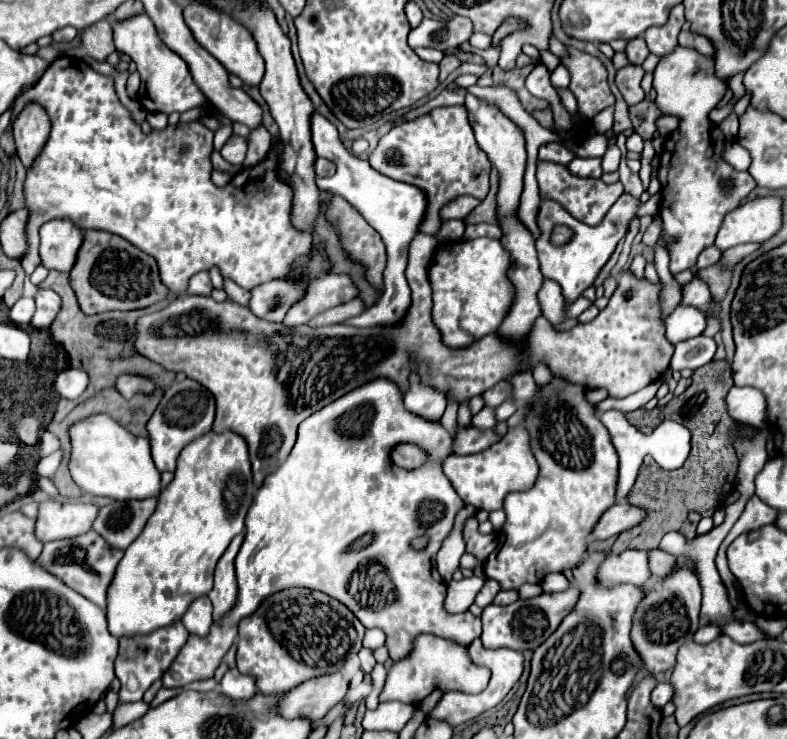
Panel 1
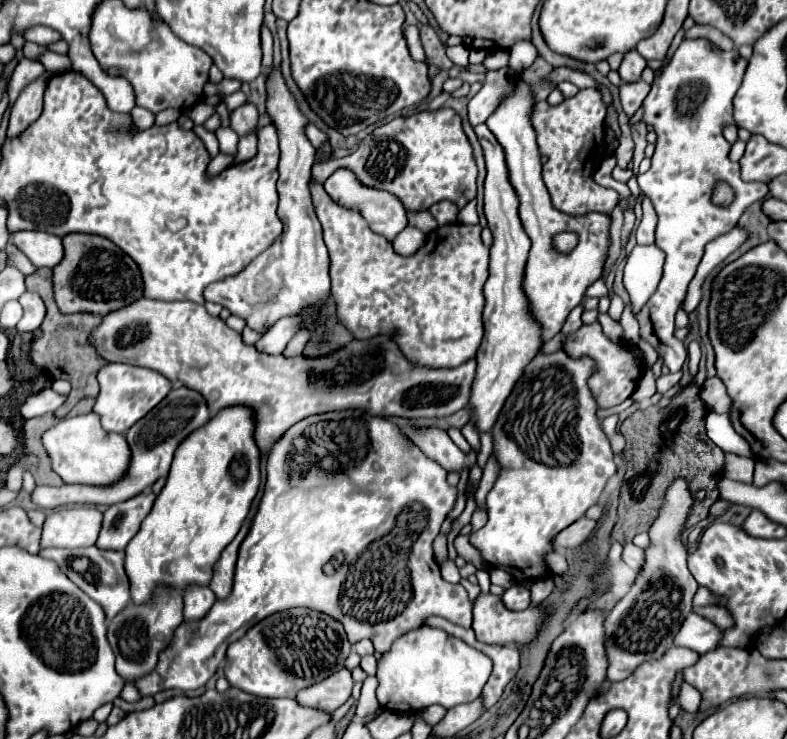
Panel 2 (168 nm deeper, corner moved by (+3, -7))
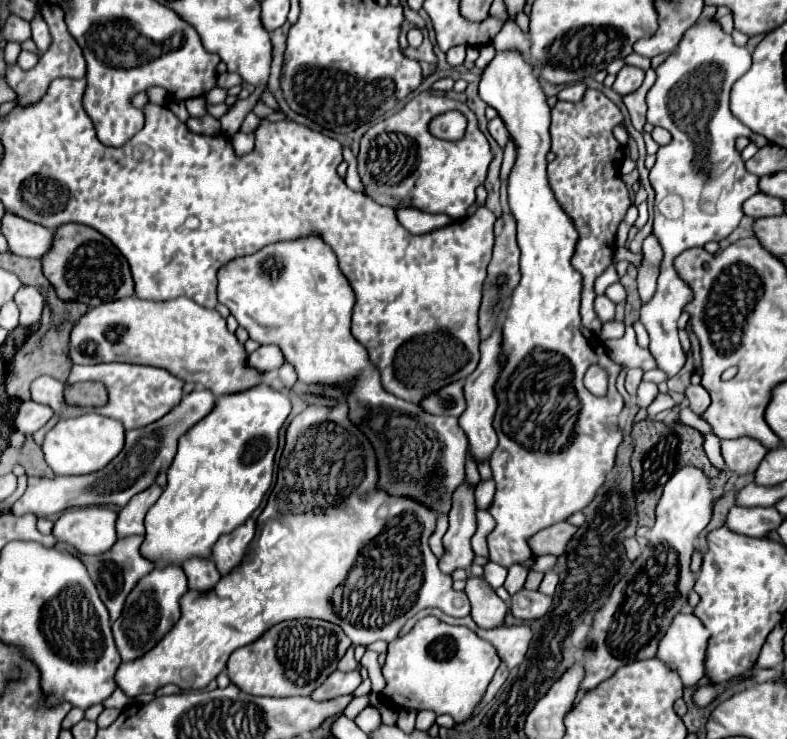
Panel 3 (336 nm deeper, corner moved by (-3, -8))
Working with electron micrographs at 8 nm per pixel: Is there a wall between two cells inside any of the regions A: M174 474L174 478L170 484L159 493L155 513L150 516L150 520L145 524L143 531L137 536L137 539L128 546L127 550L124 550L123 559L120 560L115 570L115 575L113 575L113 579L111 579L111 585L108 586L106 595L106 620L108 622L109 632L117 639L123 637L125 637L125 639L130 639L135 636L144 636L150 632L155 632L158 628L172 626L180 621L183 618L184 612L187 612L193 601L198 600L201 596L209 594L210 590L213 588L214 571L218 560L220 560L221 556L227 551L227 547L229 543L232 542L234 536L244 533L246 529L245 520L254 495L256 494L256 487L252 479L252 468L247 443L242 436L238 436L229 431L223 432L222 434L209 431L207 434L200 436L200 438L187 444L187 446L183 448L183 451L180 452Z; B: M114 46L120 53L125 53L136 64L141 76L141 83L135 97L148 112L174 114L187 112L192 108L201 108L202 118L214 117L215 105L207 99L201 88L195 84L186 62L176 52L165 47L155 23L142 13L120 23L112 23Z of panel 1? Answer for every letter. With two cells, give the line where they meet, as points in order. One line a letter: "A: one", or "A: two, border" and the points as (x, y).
A: one
B: one

